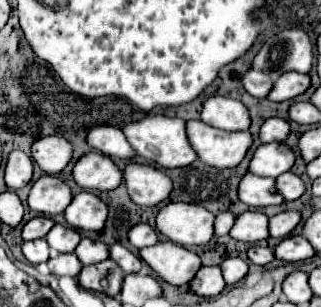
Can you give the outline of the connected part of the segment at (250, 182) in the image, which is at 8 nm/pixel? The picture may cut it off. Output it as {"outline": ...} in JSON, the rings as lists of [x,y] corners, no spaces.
{"outline":[[[247,173],[239,183],[239,199],[257,209],[267,205],[281,205],[285,199],[277,193],[275,179],[269,177],[257,177],[253,173]]]}

